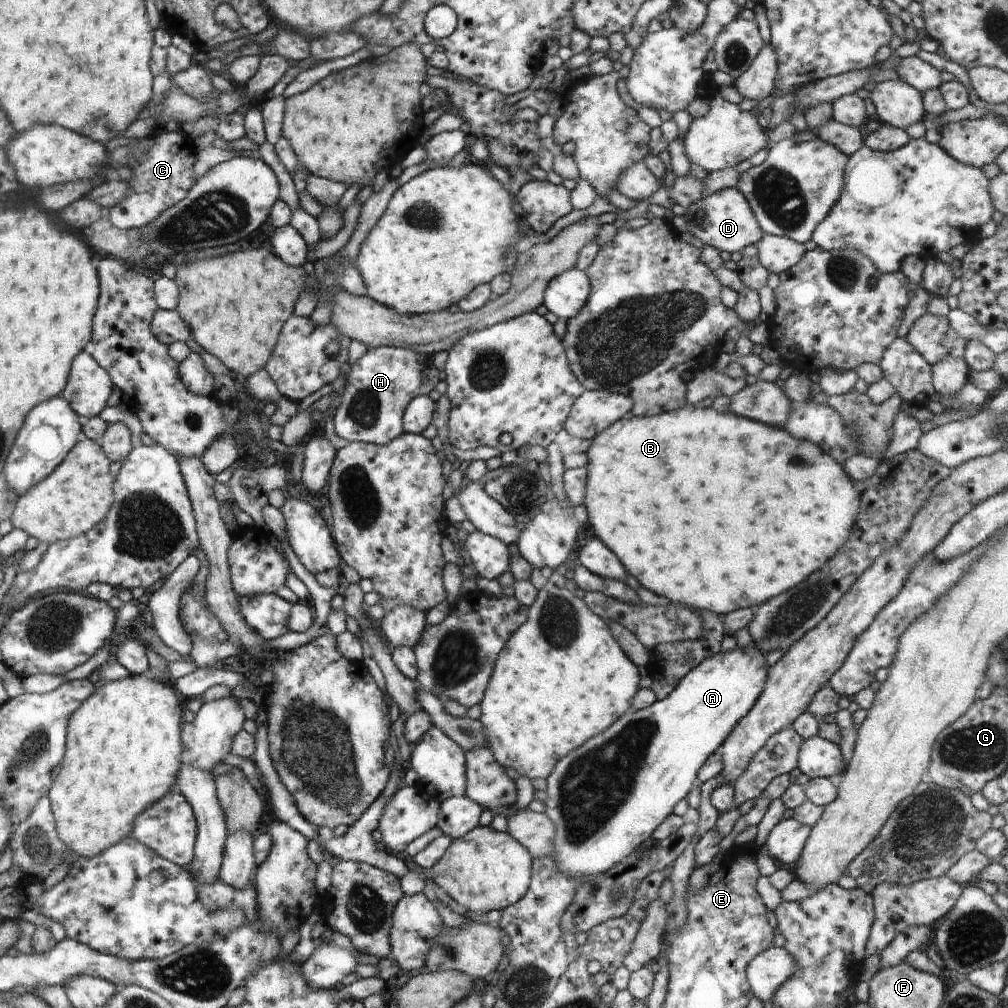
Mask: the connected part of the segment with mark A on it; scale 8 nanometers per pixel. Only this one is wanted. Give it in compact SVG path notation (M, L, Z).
M752 643L745 647L736 647L734 650L719 652L704 659L698 666L695 666L688 674L678 681L676 688L666 698L657 700L652 706L645 709L630 710L625 712L614 724L608 727L606 732L594 736L587 740L580 748L572 750L568 756L558 760L556 768L553 768L551 775L547 778L547 796L544 800L546 805L546 814L554 821L555 837L553 840L553 859L564 871L571 877L598 876L605 873L606 870L617 865L623 858L626 858L639 844L652 836L652 832L660 826L667 816L673 813L674 807L680 800L686 798L695 780L700 768L709 759L709 756L716 752L717 748L723 744L732 732L736 723L750 712L750 709L757 703L758 697L763 693L766 686L767 671L769 666L764 659L766 654L759 651Z

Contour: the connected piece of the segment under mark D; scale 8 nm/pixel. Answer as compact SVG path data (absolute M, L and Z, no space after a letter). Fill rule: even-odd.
M737 187L717 190L692 203L684 213L688 235L698 238L704 245L730 252L742 252L748 245L757 244L765 235L755 219L746 197Z

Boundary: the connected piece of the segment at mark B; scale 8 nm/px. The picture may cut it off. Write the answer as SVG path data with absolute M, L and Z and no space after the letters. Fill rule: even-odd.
M686 406L673 411L663 412L654 416L644 415L641 416L626 416L624 419L617 420L610 424L608 428L600 431L594 438L591 446L586 452L587 454L587 481L586 490L584 494L583 504L586 507L586 512L589 516L590 524L594 528L596 538L603 541L603 543L621 560L621 563L625 566L628 574L634 576L644 588L652 590L654 594L658 596L666 596L672 603L678 604L679 606L691 606L693 610L704 609L713 612L717 615L727 615L728 613L734 612L736 609L757 607L762 602L766 602L768 598L774 598L776 594L782 594L787 590L790 590L793 586L801 583L808 575L811 575L816 569L820 568L821 564L824 564L837 550L842 546L843 542L849 537L850 531L853 529L855 523L855 516L859 509L860 495L859 492L854 488L852 478L846 474L843 466L835 459L832 458L824 449L809 440L798 440L794 438L788 431L780 427L772 427L770 425L759 423L747 419L746 417L739 417L732 412L718 413L712 407L698 408L695 406ZM680 518L682 522L688 522L688 526L696 526L692 528L692 532L688 532L684 528L682 536L680 536Z

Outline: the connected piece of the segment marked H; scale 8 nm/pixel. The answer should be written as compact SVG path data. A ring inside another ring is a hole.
M376 347L364 354L358 364L346 367L342 404L334 413L334 430L340 438L375 445L385 445L405 432L403 414L410 401L428 395L439 382L433 355L423 355L411 348Z

